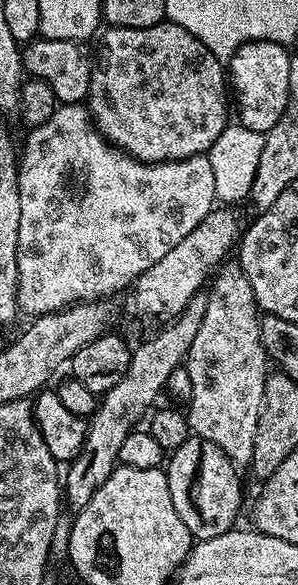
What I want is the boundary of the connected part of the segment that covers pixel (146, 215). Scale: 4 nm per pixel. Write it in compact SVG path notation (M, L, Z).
M66 103L57 106L54 117L46 121L46 125L38 125L27 132L28 140L22 143L20 160L20 176L18 177L18 193L22 197L22 217L18 221L18 301L17 308L24 311L28 317L37 315L49 315L55 311L63 311L64 308L74 303L89 303L91 299L108 299L115 291L123 287L131 288L136 279L150 265L162 261L182 237L194 233L204 218L213 211L218 203L218 171L211 158L195 155L189 159L179 159L169 163L143 163L134 156L126 154L112 143L108 142L100 130L96 127L92 115L87 106L79 103Z

